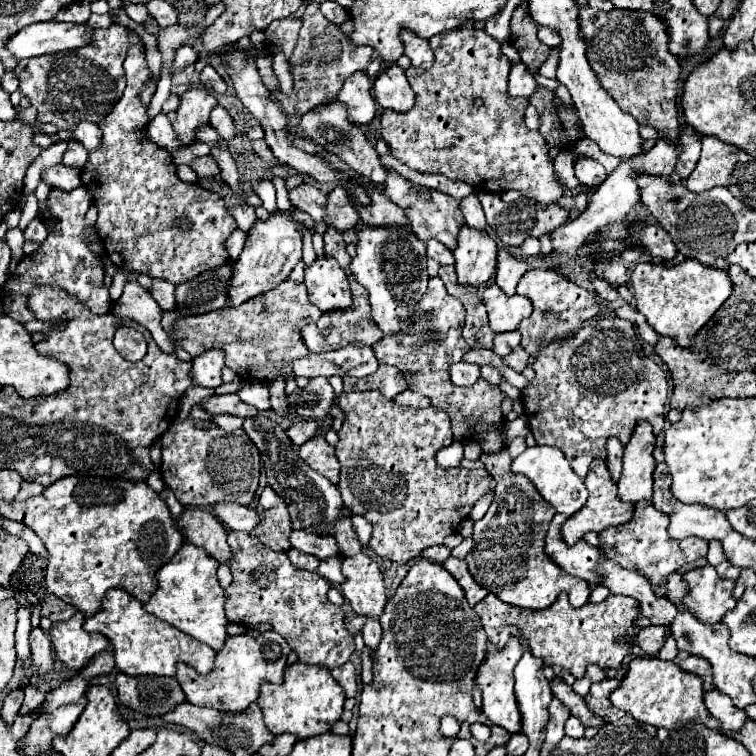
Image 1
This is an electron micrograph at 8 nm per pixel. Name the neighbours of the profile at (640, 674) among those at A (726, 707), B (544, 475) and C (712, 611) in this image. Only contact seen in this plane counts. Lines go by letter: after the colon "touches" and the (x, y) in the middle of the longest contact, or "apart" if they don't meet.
A: touches (709, 712)
B: apart
C: apart

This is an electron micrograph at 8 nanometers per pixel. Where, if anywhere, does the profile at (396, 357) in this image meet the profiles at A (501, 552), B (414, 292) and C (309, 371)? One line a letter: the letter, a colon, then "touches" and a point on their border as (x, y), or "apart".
A: touches (494, 452)
B: touches (412, 311)
C: touches (375, 354)

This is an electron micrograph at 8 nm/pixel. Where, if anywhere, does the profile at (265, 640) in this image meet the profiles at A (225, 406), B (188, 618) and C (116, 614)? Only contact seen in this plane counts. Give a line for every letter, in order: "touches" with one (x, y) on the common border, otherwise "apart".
A: apart
B: touches (223, 644)
C: touches (193, 668)

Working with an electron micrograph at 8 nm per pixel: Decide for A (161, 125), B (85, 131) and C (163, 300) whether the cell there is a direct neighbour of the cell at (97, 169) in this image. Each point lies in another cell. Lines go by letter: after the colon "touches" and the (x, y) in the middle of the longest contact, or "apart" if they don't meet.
A: touches (152, 140)
B: touches (100, 139)
C: touches (164, 279)

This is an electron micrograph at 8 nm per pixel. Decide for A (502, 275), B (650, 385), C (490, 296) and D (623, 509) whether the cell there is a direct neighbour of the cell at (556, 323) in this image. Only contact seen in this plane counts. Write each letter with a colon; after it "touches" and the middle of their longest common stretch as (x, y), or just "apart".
A: touches (519, 279)
B: touches (567, 338)
C: touches (531, 305)
D: apart

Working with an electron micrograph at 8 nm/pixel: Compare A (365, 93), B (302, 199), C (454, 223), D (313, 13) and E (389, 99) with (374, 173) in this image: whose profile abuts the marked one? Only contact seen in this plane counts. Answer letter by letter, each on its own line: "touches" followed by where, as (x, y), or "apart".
A: touches (349, 118)
B: apart
C: touches (385, 178)
D: touches (307, 112)
E: apart

